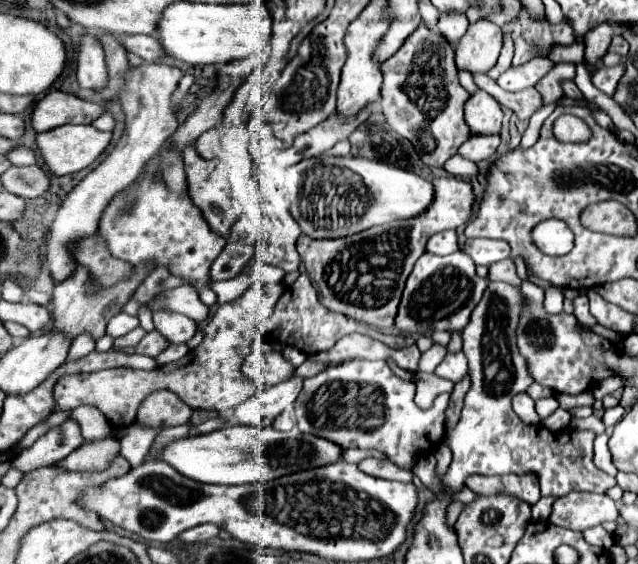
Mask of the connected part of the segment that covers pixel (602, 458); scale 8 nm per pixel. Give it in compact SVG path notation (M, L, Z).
M602 433L594 439L594 463L608 475L616 475L616 467L612 465L612 457L608 451L608 439L610 437L606 433Z

